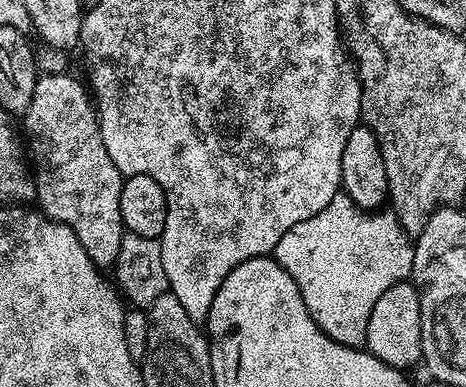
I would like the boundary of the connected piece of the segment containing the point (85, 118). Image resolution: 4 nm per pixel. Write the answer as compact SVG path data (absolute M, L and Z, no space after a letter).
M41 74L34 85L34 97L22 116L23 134L34 164L36 199L43 214L56 223L65 223L82 241L82 249L97 267L107 269L115 264L126 232L120 220L124 179L114 161L110 161L110 153L106 153L98 111L89 92L86 87L84 92L83 85L68 74Z

